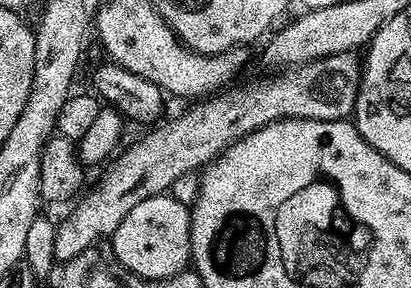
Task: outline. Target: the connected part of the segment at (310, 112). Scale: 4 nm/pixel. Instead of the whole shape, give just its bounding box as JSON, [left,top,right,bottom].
[54,51,362,261]

